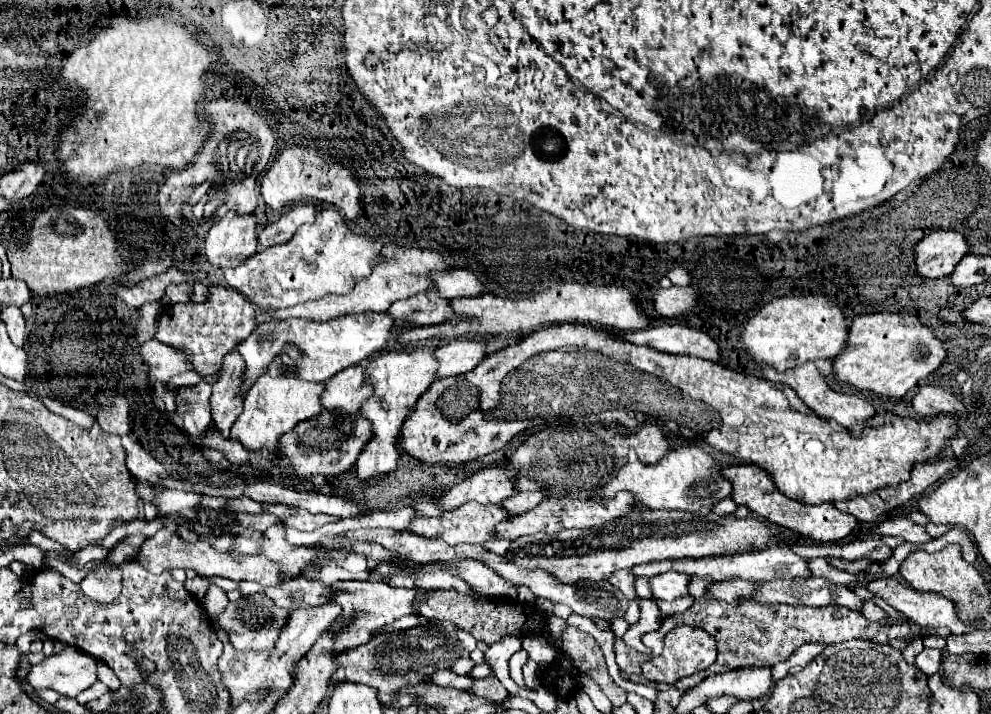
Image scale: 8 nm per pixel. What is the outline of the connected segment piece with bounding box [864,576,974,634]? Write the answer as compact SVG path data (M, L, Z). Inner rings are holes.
M880 576L878 580L868 580L864 586L918 626L930 626L934 630L950 628L952 634L962 634L962 632L974 630L974 626L966 626L964 622L958 622L958 614L954 614L954 604L948 598L942 598L940 594L918 594L914 588L900 584L896 578L890 578L890 576Z

